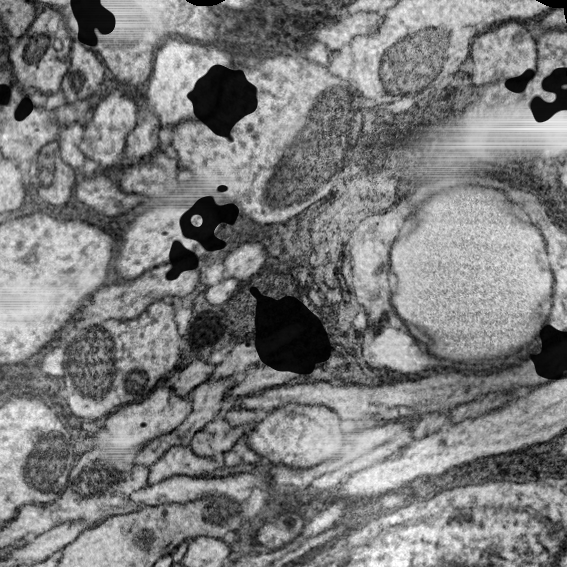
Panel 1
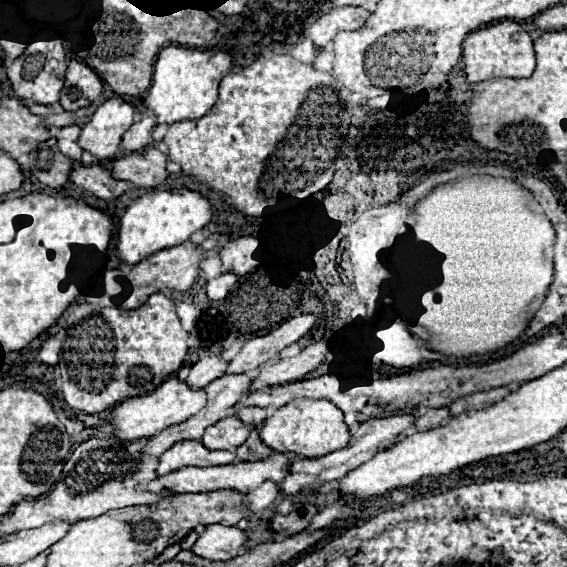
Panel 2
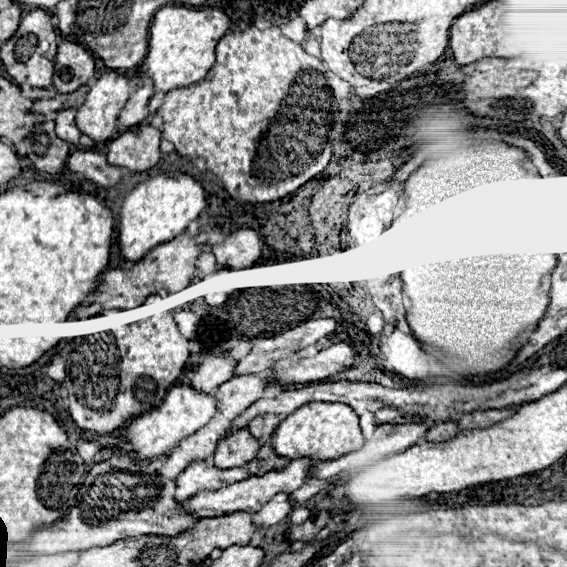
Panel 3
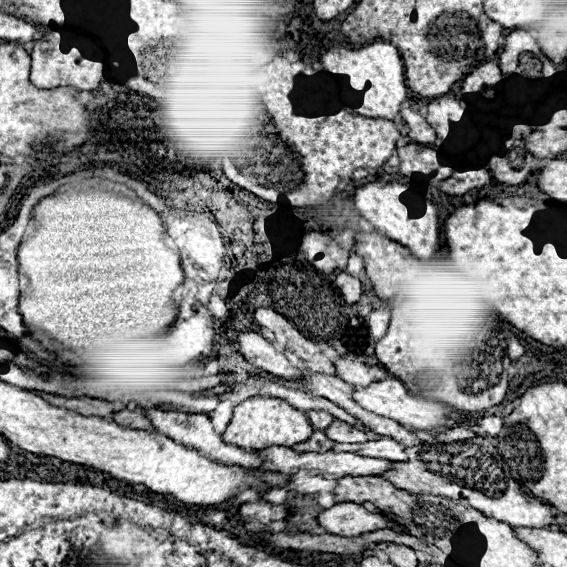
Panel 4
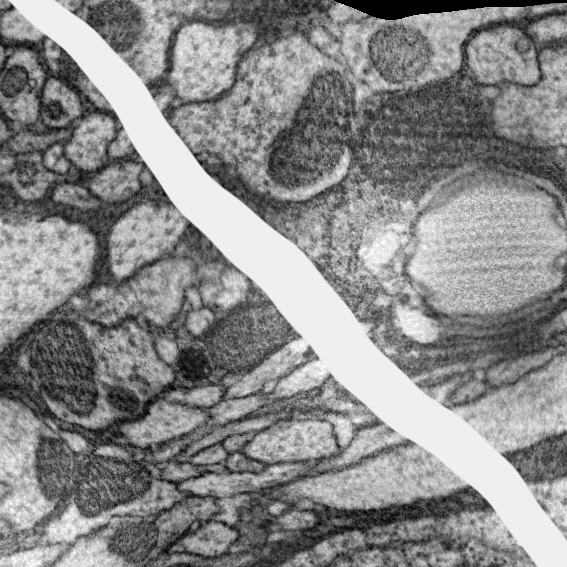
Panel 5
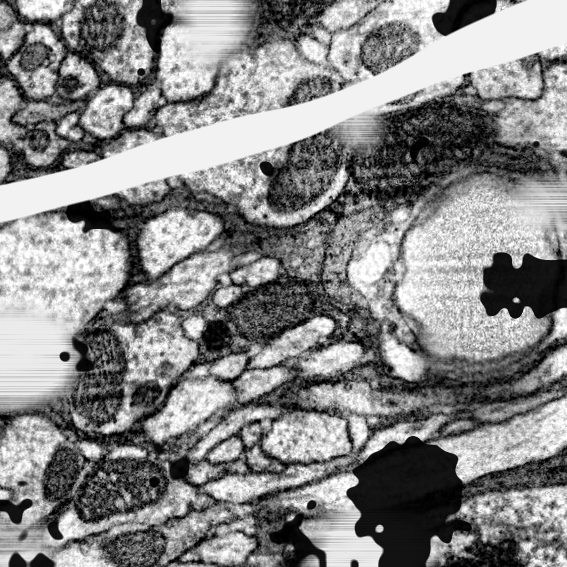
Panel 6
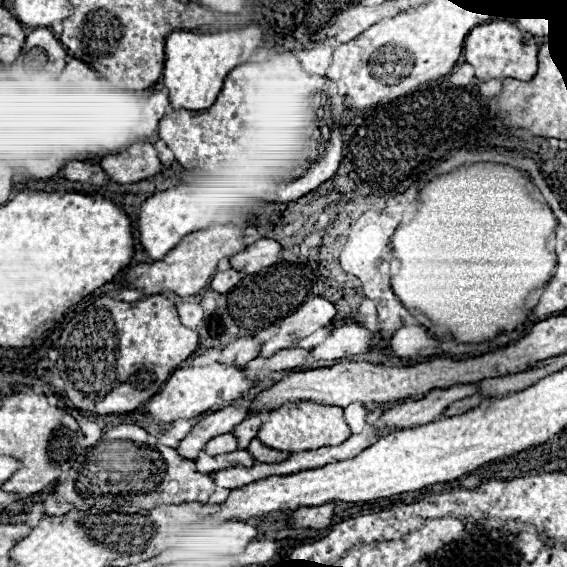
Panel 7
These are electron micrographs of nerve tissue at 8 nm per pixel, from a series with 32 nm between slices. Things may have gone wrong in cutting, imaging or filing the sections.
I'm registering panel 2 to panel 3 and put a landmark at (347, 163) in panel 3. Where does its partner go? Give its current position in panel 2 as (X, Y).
(352, 178)

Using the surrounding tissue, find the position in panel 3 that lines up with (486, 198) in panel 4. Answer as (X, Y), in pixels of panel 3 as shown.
(72, 185)

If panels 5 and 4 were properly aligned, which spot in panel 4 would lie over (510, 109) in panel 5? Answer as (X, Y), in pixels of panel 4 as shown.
(63, 113)

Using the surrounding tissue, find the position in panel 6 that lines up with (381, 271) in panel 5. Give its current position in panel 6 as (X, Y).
(370, 291)

